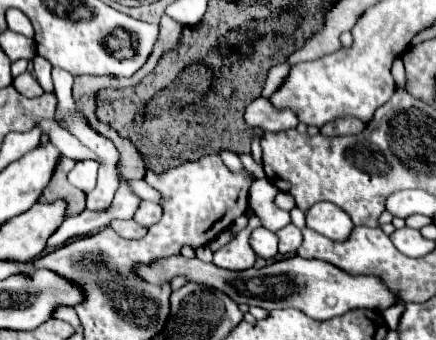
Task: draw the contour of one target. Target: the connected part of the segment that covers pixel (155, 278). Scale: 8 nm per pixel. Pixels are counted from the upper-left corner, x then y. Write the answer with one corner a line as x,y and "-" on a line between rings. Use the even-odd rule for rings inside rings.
174,254
170,258
158,258
150,264
138,264
136,274
154,286
162,286
176,276
184,276
188,282
204,284
204,286
210,286
210,288
216,288
216,290
228,294
236,304
260,306
264,310
298,308
298,310
306,312
310,318
320,318
320,320
328,320
332,316
344,314
352,308
386,310
388,306
392,306
396,302
396,298
388,292
388,288
384,286
384,282
380,278
350,276
330,262
306,260
300,256
284,258
280,262
264,266
260,270
256,270
256,268
224,270
220,266
214,266
212,262
202,262
198,256
186,258
182,254

